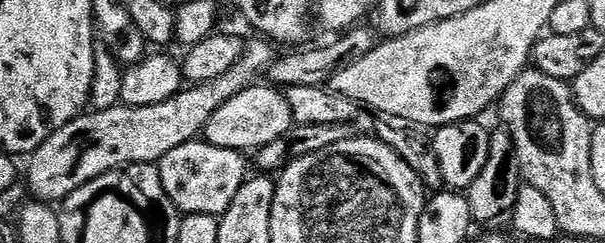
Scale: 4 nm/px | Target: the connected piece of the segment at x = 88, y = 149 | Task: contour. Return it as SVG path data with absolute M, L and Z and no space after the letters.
M249 40L245 44L242 59L238 59L226 75L210 79L210 83L185 88L166 99L166 103L154 103L154 107L130 107L119 103L112 109L85 112L66 123L66 127L54 131L27 158L27 192L37 202L63 203L72 192L107 172L130 165L159 163L169 151L174 151L174 147L197 140L210 115L214 115L222 103L230 103L234 95L257 84L278 57L277 46L272 41L256 40L260 41Z

